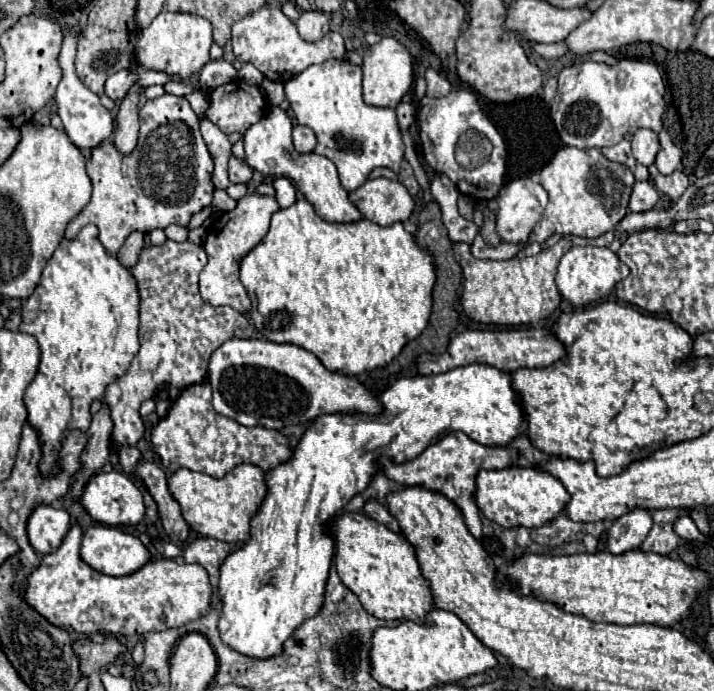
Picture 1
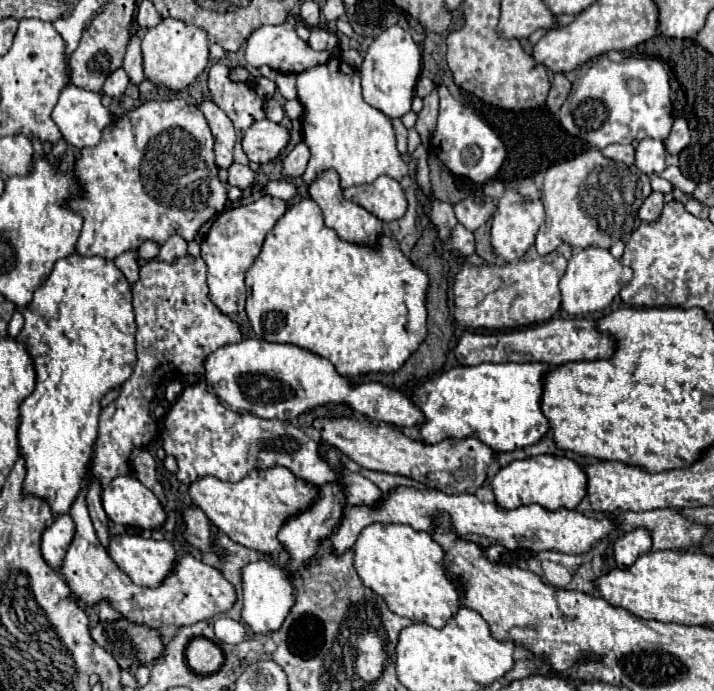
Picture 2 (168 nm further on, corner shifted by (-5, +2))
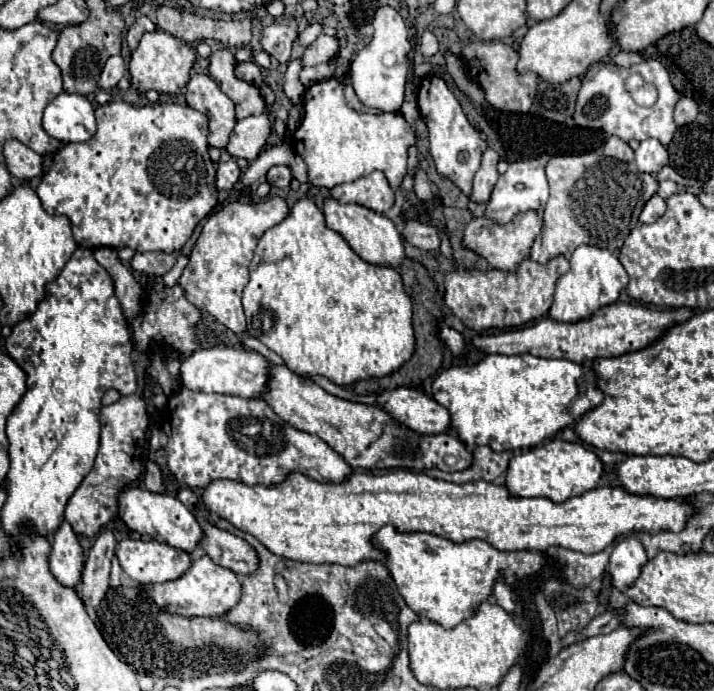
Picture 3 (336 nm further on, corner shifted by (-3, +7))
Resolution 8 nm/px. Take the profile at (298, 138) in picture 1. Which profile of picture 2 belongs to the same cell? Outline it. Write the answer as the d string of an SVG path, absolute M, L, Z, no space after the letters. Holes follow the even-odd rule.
M300 141L288 155L286 159L282 161L284 163L284 175L290 177L290 179L296 179L300 177L304 171L306 171L306 165L308 165L308 159L310 159L310 149L304 141Z

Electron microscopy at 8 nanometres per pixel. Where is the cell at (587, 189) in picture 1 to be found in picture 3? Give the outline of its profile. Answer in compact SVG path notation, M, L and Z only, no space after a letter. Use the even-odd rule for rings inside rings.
M596 152L574 154L574 156L554 156L546 164L546 176L550 184L550 200L544 210L541 234L530 250L530 258L540 264L546 264L556 256L566 256L566 248L574 250L580 244L606 248L610 252L618 250L624 244L630 230L634 228L636 216L642 212L644 204L658 192L658 182L650 174L636 172L634 162L620 162Z

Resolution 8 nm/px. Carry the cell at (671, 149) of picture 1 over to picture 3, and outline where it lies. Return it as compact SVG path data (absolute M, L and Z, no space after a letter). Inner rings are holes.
M684 96L678 104L676 104L676 110L674 110L674 120L678 126L684 126L684 124L690 124L694 122L698 114L698 102L690 96Z

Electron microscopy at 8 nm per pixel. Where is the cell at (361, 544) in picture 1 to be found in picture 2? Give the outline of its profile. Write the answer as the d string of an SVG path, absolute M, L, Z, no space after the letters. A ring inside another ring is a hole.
M372 523L358 535L354 569L362 583L386 601L392 613L442 629L460 609L458 591L442 569L442 557L442 547L428 533L418 533L410 525Z

